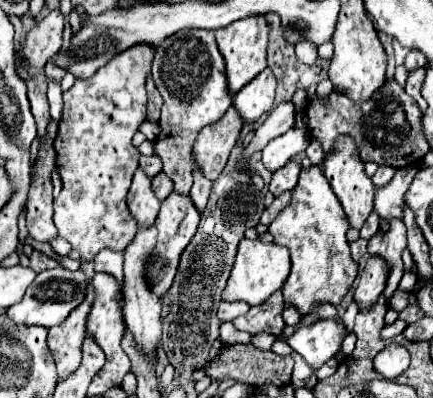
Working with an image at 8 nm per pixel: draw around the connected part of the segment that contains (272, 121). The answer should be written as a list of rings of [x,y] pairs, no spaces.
[[[293,101],[279,103],[279,105],[267,115],[267,119],[257,127],[251,145],[247,145],[245,151],[243,151],[243,157],[247,159],[251,153],[261,151],[271,139],[275,139],[275,137],[287,133],[287,131],[293,129],[293,127],[295,127],[295,105],[293,105]]]

